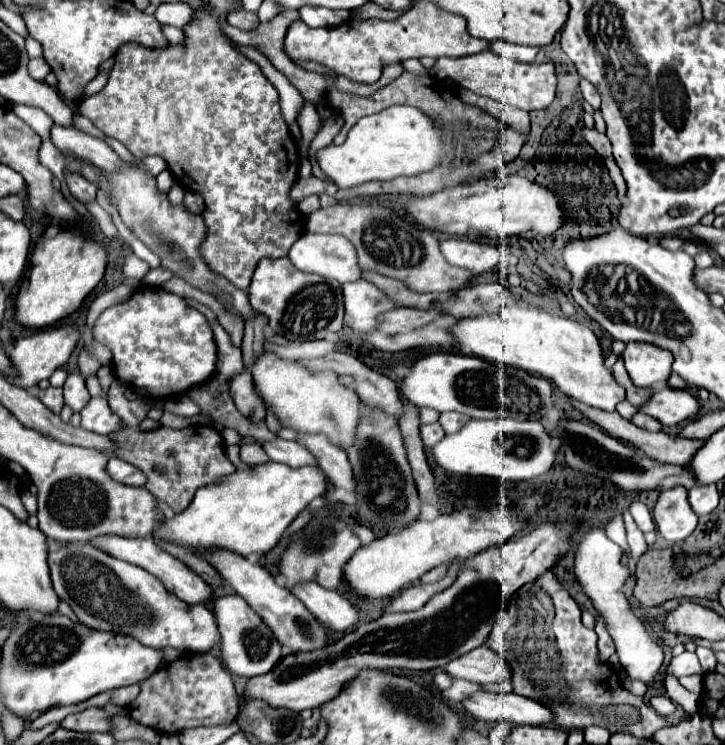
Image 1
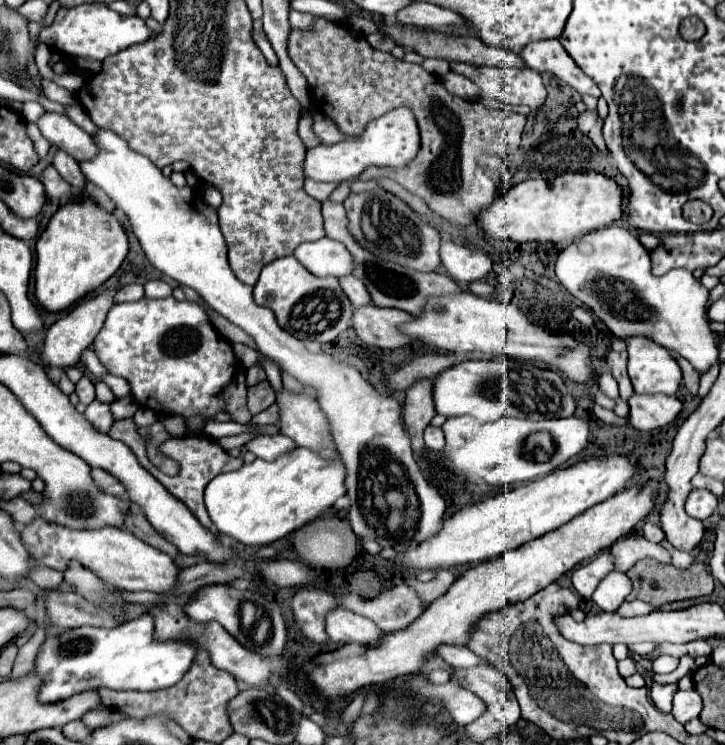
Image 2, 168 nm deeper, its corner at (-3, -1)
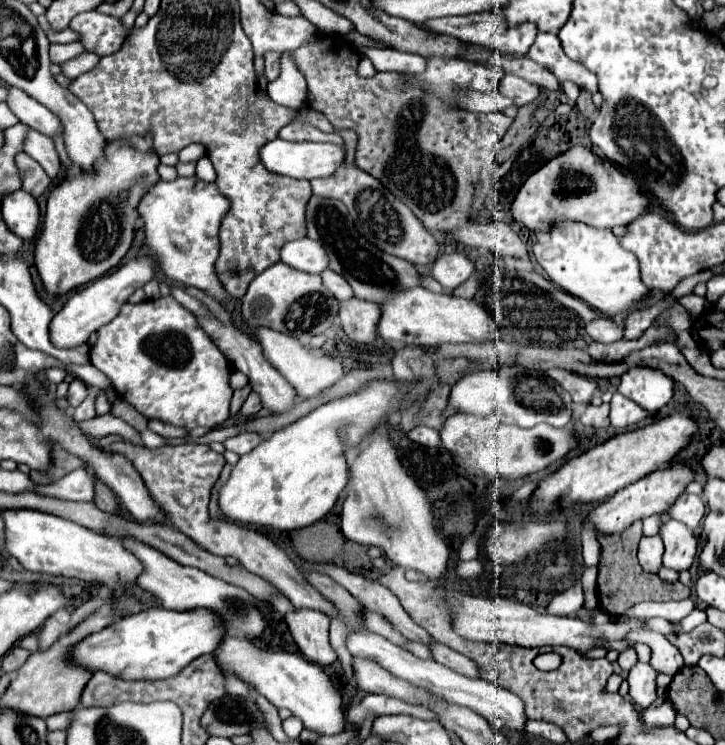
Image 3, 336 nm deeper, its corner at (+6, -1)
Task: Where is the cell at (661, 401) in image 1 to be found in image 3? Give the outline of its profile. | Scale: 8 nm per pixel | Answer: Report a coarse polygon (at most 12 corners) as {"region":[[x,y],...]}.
{"region":[[614,394],[610,424],[628,428],[646,418],[636,404]]}

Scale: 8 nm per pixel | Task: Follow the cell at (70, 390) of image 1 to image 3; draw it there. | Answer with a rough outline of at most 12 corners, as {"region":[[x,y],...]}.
{"region":[[72,380],[66,400],[76,408],[88,394],[82,380]]}

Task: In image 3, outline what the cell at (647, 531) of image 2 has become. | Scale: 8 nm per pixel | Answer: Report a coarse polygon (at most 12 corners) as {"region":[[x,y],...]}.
{"region":[[656,534],[642,538],[640,566],[656,574],[662,566],[664,544]]}

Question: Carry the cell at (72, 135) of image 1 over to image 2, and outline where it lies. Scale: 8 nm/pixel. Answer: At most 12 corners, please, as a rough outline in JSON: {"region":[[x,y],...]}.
{"region":[[45,112],[41,134],[85,162],[97,156],[91,134],[65,114]]}

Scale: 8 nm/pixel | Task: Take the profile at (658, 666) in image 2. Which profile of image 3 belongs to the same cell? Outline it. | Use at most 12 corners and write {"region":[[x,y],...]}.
{"region":[[650,664],[630,668],[629,695],[636,708],[658,700]]}

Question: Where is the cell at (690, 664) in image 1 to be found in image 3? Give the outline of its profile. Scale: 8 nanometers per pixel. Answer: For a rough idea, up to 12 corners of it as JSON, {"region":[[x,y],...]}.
{"region":[[666,700],[654,702],[640,714],[644,728],[674,724],[674,708]]}

